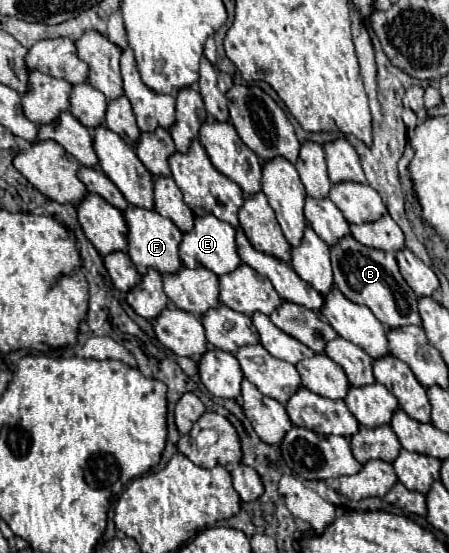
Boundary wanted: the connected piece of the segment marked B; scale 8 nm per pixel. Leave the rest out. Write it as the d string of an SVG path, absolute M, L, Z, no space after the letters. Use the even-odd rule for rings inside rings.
M348 234L340 238L336 246L330 246L330 260L332 260L336 288L352 302L366 304L382 324L386 324L388 328L398 328L404 324L418 324L418 326L422 324L418 314L416 294L402 278L398 270L398 262L392 252L368 248L356 242L356 238Z

